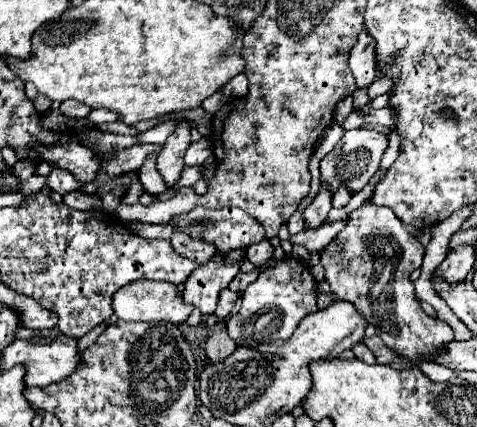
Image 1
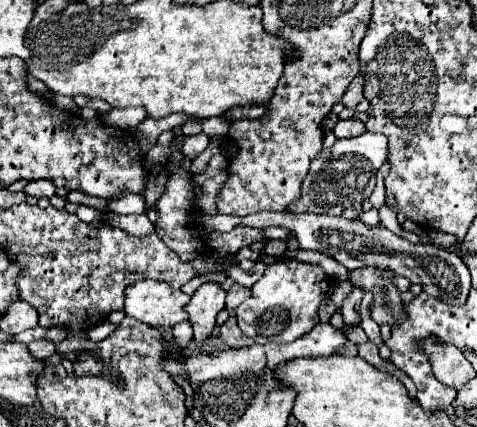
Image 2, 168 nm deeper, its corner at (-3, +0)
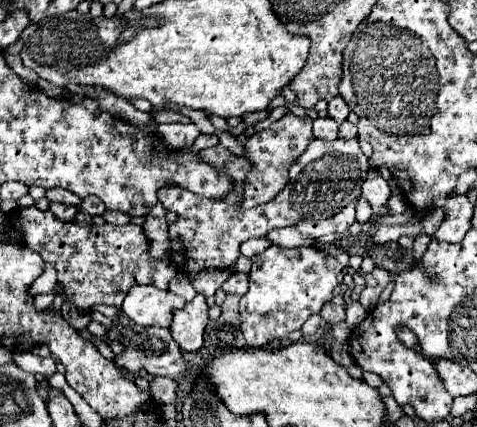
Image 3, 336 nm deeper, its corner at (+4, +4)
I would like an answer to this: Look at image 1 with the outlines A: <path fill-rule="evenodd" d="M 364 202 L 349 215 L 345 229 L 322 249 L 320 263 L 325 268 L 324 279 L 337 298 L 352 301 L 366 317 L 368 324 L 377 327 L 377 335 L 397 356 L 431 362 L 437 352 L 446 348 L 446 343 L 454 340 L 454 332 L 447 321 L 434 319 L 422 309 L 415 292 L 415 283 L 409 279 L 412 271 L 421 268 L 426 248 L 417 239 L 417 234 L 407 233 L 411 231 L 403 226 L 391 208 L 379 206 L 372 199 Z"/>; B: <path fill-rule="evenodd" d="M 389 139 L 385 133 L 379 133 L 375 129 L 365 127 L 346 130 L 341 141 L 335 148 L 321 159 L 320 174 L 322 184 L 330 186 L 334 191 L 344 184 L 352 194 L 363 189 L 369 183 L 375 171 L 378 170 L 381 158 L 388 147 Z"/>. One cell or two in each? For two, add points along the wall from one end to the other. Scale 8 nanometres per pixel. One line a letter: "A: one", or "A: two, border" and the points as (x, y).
A: one
B: one

